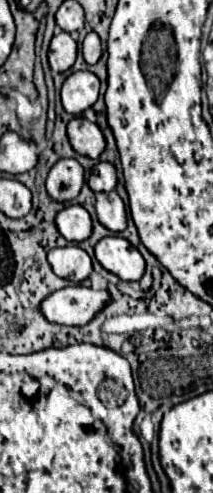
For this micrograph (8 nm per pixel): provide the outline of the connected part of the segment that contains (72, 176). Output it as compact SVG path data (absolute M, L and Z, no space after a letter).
M61 158L47 176L47 194L55 202L69 202L79 196L83 186L83 166L75 158Z

